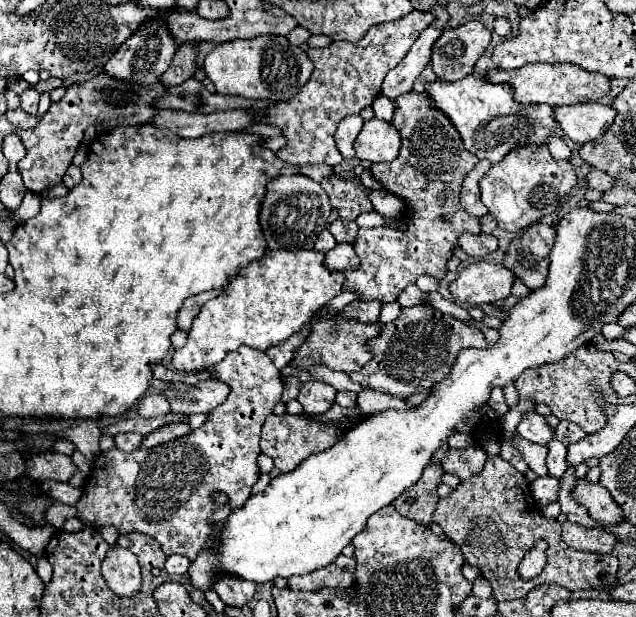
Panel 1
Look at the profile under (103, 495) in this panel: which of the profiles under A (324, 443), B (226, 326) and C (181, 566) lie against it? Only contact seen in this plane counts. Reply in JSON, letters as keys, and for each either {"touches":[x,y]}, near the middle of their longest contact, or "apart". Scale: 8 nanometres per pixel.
{"A":{"touches":[260,432]},"B":{"touches":[237,348]},"C":{"touches":[181,555]}}

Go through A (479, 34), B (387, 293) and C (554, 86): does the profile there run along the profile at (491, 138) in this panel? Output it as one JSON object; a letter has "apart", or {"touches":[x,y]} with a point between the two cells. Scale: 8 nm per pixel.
{"A":{"touches":[454,80]},"B":{"touches":[452,124]},"C":{"touches":[513,96]}}

